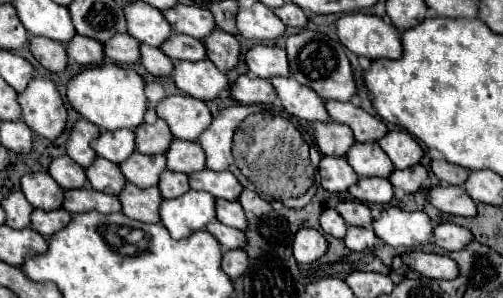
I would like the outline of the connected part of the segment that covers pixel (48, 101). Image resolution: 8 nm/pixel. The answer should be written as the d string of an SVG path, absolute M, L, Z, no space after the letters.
M34 77L24 93L18 93L18 103L22 109L22 121L36 135L46 139L62 135L66 125L66 107L52 81Z

